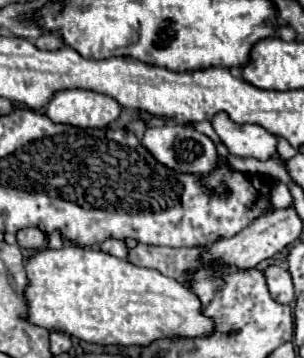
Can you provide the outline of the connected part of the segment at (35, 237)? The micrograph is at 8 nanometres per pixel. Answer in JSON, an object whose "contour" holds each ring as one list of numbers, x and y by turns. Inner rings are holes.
{"contour":[[37,227,21,229,21,231,17,231,17,243,25,249,31,249,31,251,43,249,45,247,45,233]]}

